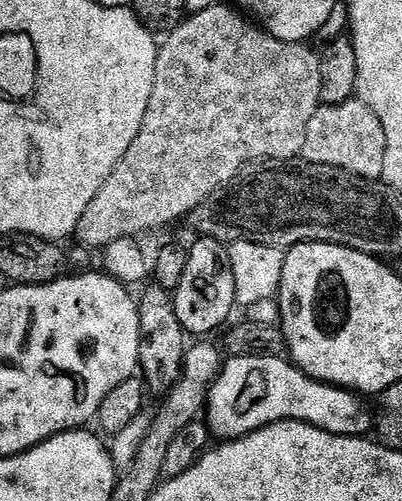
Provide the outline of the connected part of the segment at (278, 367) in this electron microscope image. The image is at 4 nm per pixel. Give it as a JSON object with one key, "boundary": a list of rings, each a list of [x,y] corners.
{"boundary":[[[235,356],[224,361],[221,371],[208,389],[207,427],[218,441],[237,440],[240,436],[250,436],[268,424],[296,422],[310,424],[324,432],[336,436],[359,436],[362,438],[374,431],[375,416],[369,413],[362,397],[348,388],[336,388],[334,384],[324,384],[321,380],[312,380],[296,364],[279,356]]]}

